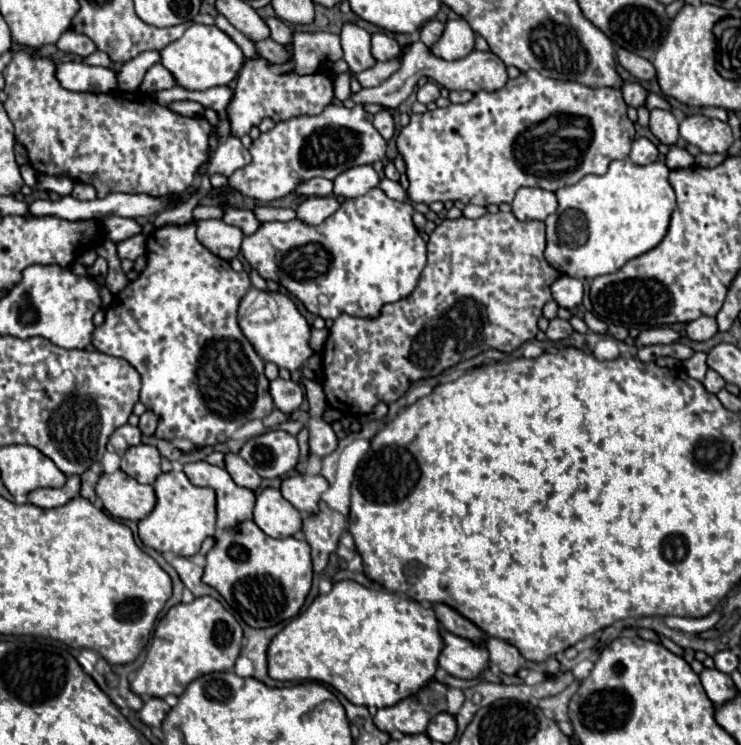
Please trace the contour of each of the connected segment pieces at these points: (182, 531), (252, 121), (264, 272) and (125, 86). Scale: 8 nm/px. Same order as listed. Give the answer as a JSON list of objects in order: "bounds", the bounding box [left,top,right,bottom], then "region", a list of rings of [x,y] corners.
[{"bounds":[138,470,216,558],"region":[[[182,470],[160,474],[154,482],[156,506],[138,522],[138,536],[144,546],[156,552],[172,552],[190,558],[200,552],[204,538],[216,532],[216,492],[212,488],[194,486]]]},{"bounds":[226,58,334,136],"region":[[[264,58],[246,60],[234,88],[234,98],[226,108],[228,118],[232,120],[234,136],[244,136],[252,126],[258,126],[262,118],[272,118],[274,122],[288,120],[300,114],[318,114],[322,112],[334,98],[334,84],[328,72],[316,72],[312,76],[296,76],[288,74],[294,68],[294,60],[276,66],[266,62]]]},{"bounds":[242,188,426,320],"region":[[[374,188],[360,198],[342,200],[340,208],[328,216],[328,220],[318,224],[318,228],[300,220],[264,222],[258,232],[244,238],[242,254],[264,280],[278,282],[312,314],[322,316],[324,320],[334,320],[344,312],[358,318],[376,318],[384,304],[402,300],[416,288],[426,266],[426,242],[412,222],[412,212],[414,206],[410,202],[392,200],[380,188]]]},{"bounds":[118,50,160,92],"region":[[[148,50],[148,52],[138,54],[138,56],[132,58],[130,62],[122,64],[122,68],[118,70],[118,88],[120,88],[122,92],[138,90],[138,86],[140,86],[144,74],[146,74],[146,70],[148,70],[152,64],[156,64],[156,62],[160,62],[160,52]]]}]

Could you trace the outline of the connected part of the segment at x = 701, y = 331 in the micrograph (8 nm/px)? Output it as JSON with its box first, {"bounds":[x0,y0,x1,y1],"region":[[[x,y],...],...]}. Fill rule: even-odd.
{"bounds":[686,316,718,340],"region":[[[700,316],[686,324],[686,336],[690,340],[708,340],[718,332],[718,324],[710,316]]]}

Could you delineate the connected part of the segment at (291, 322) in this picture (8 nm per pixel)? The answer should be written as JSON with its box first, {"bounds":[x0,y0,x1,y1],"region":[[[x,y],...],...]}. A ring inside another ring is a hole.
{"bounds":[238,288,314,372],"region":[[[250,288],[246,292],[246,296],[240,300],[240,310],[238,310],[238,324],[244,332],[244,336],[248,338],[248,342],[254,346],[254,350],[258,352],[258,356],[266,362],[272,362],[276,364],[278,368],[286,368],[290,372],[298,370],[314,352],[310,348],[310,324],[306,322],[306,318],[300,314],[300,310],[296,308],[296,304],[286,296],[286,294],[280,294],[278,298],[278,308],[280,308],[280,314],[278,316],[252,316],[250,312],[250,306],[256,302],[260,290],[256,288]]]}

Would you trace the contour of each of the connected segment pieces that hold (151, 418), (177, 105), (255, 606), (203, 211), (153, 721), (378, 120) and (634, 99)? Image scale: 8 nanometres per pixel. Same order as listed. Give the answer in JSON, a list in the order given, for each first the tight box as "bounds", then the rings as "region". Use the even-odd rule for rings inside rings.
[{"bounds":[138,410,158,436],"region":[[[146,410],[142,416],[140,416],[140,422],[138,422],[138,428],[144,436],[152,436],[154,430],[156,430],[156,424],[158,424],[158,418],[154,412]]]},{"bounds":[170,102,204,116],"region":[[[172,102],[170,108],[182,116],[202,116],[204,114],[204,106],[200,102]]]},{"bounds":[202,520,312,628],"region":[[[246,520],[236,528],[222,530],[220,534],[216,534],[216,540],[218,540],[216,546],[206,554],[206,568],[202,582],[212,586],[228,602],[228,606],[242,616],[242,620],[248,626],[268,628],[284,620],[290,620],[300,612],[312,586],[312,560],[306,540],[298,540],[294,536],[284,540],[270,538],[254,524],[254,520]]]},{"bounds":[194,206,224,220],"region":[[[198,206],[194,208],[194,218],[198,220],[208,220],[208,218],[222,218],[224,210],[218,206]]]},{"bounds":[140,698,170,728],"region":[[[148,698],[144,702],[144,706],[140,708],[140,720],[148,726],[160,728],[160,724],[162,724],[168,710],[170,710],[170,706],[162,698]]]},{"bounds":[374,108,396,140],"region":[[[386,108],[374,116],[374,128],[380,132],[380,136],[384,140],[390,140],[394,136],[394,130],[396,130],[394,128],[394,118]]]},{"bounds":[622,82,646,108],"region":[[[624,82],[622,84],[622,96],[624,96],[624,102],[628,104],[628,106],[634,106],[634,108],[640,108],[642,104],[644,104],[644,100],[646,100],[646,90],[640,86],[640,84],[636,84],[636,82]]]}]

